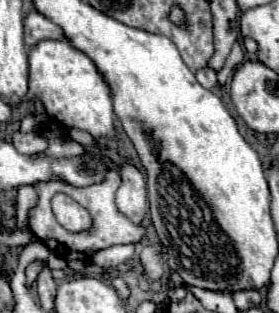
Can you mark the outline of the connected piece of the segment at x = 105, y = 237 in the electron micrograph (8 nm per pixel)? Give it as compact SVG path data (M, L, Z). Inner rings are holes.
M110 169L110 173L106 173L106 181L100 181L98 185L82 187L82 189L78 189L74 185L66 185L66 181L58 181L58 177L54 177L54 181L44 181L42 185L34 185L34 189L38 191L38 203L28 213L28 227L54 255L64 257L66 261L70 261L70 259L86 261L86 259L90 259L92 253L96 253L100 249L106 249L106 247L112 247L112 245L118 245L118 243L138 243L144 237L146 229L144 229L144 225L132 225L116 209L114 193L116 193L118 185L120 185L120 173L116 169ZM56 193L66 193L74 201L78 201L84 209L88 209L88 213L92 217L92 227L86 229L86 231L80 231L80 233L66 231L56 221L56 217L52 215L52 209L50 209L50 199Z

